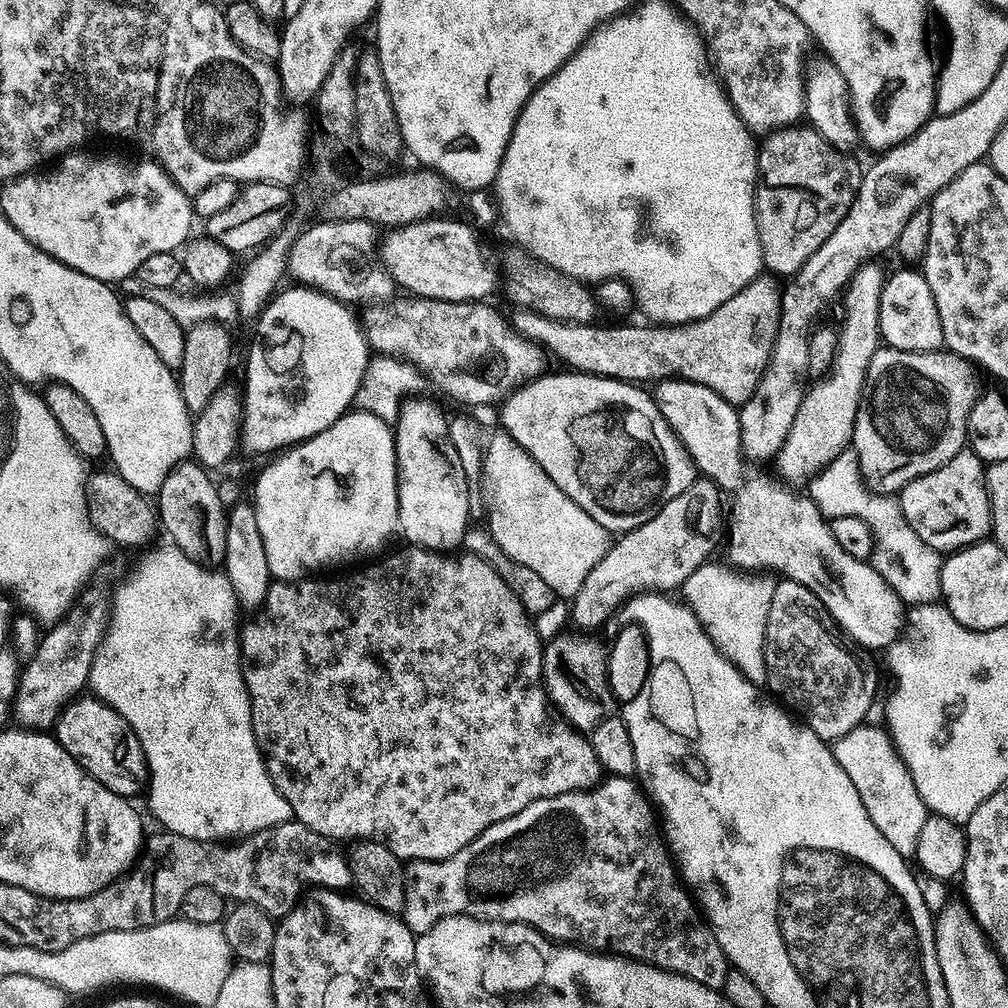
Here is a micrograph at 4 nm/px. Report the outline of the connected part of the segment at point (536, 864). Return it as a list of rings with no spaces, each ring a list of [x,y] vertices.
[[[608,776],[601,779],[594,788],[577,790],[558,794],[550,798],[542,798],[538,802],[530,802],[526,810],[518,810],[510,818],[490,826],[474,842],[470,842],[458,854],[454,854],[445,860],[418,860],[411,865],[410,879],[408,880],[408,897],[404,903],[402,919],[408,925],[413,934],[428,932],[438,921],[447,916],[462,916],[467,913],[469,916],[479,920],[500,919],[506,922],[532,921],[545,932],[553,933],[555,936],[578,936],[581,935],[588,945],[611,946],[620,948],[620,952],[631,957],[641,956],[647,961],[655,961],[659,967],[666,966],[672,969],[679,969],[679,973],[685,973],[694,982],[702,982],[707,988],[723,989],[726,978],[730,971],[728,955],[722,950],[712,925],[702,915],[693,893],[686,887],[673,859],[671,851],[662,835],[662,828],[656,825],[658,812],[653,801],[646,795],[643,787],[635,779],[626,776]]]

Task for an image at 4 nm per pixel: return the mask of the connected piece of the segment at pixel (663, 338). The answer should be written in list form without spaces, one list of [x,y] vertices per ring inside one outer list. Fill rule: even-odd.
[[[761,274],[752,280],[741,292],[736,294],[734,298],[730,298],[730,302],[724,302],[722,306],[718,306],[718,310],[714,310],[706,318],[701,320],[691,320],[689,324],[674,324],[671,326],[657,326],[658,328],[638,328],[634,324],[624,324],[621,328],[596,328],[595,323],[591,324],[570,324],[566,320],[555,320],[549,316],[544,316],[540,312],[533,310],[516,310],[512,318],[510,316],[511,327],[516,330],[521,336],[527,340],[531,340],[533,343],[539,345],[544,349],[545,353],[557,356],[561,360],[561,365],[567,366],[569,369],[578,372],[589,372],[592,376],[609,376],[612,380],[627,380],[629,382],[644,382],[640,380],[648,380],[651,376],[655,378],[676,378],[681,380],[690,380],[695,384],[702,384],[707,388],[714,390],[719,394],[722,399],[727,400],[729,404],[733,406],[739,406],[745,404],[748,399],[754,394],[754,390],[758,386],[758,382],[762,378],[762,374],[766,370],[768,365],[768,359],[772,353],[772,347],[774,346],[774,338],[776,337],[776,331],[778,330],[778,322],[780,321],[780,293],[781,289],[776,288],[777,281],[773,279],[771,275]]]

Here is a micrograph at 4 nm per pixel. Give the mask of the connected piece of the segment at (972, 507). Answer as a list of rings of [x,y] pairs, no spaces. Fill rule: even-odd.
[[[965,450],[954,454],[954,458],[938,466],[938,470],[930,470],[930,474],[914,478],[898,493],[902,514],[906,514],[906,522],[914,526],[914,534],[918,534],[922,542],[934,546],[941,554],[951,554],[961,548],[967,548],[969,544],[980,543],[991,533],[992,511],[988,491],[984,485],[985,467],[984,461],[979,460],[971,450]]]

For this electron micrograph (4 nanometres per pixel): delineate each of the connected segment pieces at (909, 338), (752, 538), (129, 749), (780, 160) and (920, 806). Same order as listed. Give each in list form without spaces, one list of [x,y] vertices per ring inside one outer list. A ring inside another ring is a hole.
[[[904,266],[901,272],[887,277],[880,299],[880,335],[883,343],[906,354],[935,352],[944,348],[942,322],[938,318],[938,306],[934,306],[934,294],[926,282],[923,271],[911,272]]]
[[[760,476],[757,480],[752,480],[748,484],[748,488],[752,492],[740,492],[732,500],[732,508],[730,504],[730,515],[726,520],[726,540],[728,536],[728,560],[727,563],[736,570],[763,570],[768,574],[775,574],[777,577],[793,580],[798,582],[802,586],[809,588],[813,594],[817,596],[822,602],[822,606],[826,606],[828,613],[835,618],[836,628],[839,629],[845,637],[848,636],[853,640],[853,645],[861,644],[864,648],[880,648],[880,650],[887,650],[893,642],[900,639],[902,633],[906,628],[906,605],[904,601],[898,598],[898,594],[892,589],[886,582],[886,578],[882,578],[882,574],[878,574],[878,570],[873,568],[868,560],[859,560],[855,556],[848,554],[846,550],[842,548],[838,539],[835,538],[832,533],[832,525],[818,510],[818,506],[812,501],[811,496],[807,494],[801,494],[796,496],[792,500],[792,504],[788,500],[784,500],[784,492],[780,489],[780,484],[776,480],[767,480],[766,477]]]
[[[80,694],[65,704],[54,725],[56,741],[61,744],[84,771],[102,786],[122,797],[132,798],[148,782],[148,763],[134,730],[111,706],[92,694]]]
[[[793,126],[790,128],[781,128],[779,132],[771,133],[767,137],[768,145],[761,147],[758,152],[758,183],[756,186],[756,225],[758,226],[758,242],[762,250],[762,258],[764,259],[764,268],[769,273],[775,274],[777,277],[788,276],[784,278],[795,277],[796,271],[804,265],[806,260],[814,254],[820,246],[828,238],[830,234],[834,234],[834,230],[838,230],[838,226],[842,222],[842,218],[846,218],[846,214],[852,205],[852,197],[854,195],[854,184],[848,181],[848,172],[844,169],[845,157],[837,152],[835,148],[831,148],[820,135],[816,133],[816,129],[811,126]]]
[[[868,727],[850,730],[850,734],[831,745],[832,753],[836,755],[838,766],[850,774],[850,782],[854,782],[854,790],[858,790],[862,806],[866,806],[874,826],[882,830],[886,842],[890,842],[890,846],[905,858],[915,857],[918,838],[930,815],[929,810],[918,794],[918,786],[914,786],[914,778],[910,778],[910,770],[897,754],[891,736],[883,727]]]

